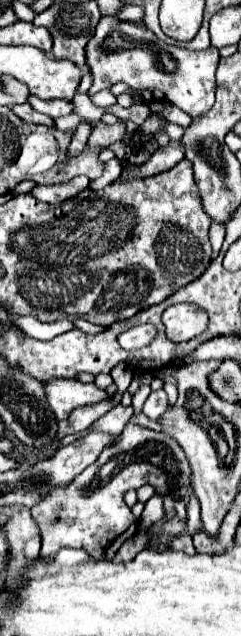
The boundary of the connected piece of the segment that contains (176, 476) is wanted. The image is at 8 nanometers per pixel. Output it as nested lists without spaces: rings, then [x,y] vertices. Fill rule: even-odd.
[[[129,422],[115,438],[115,444],[103,448],[99,460],[83,470],[65,492],[57,488],[33,508],[31,514],[43,536],[41,560],[53,560],[61,548],[83,548],[95,560],[111,560],[121,544],[133,538],[139,530],[139,520],[123,500],[125,492],[137,490],[145,482],[153,484],[161,496],[171,494],[173,498],[183,498],[185,502],[193,492],[191,468],[183,448],[179,448],[179,444],[163,432]]]

